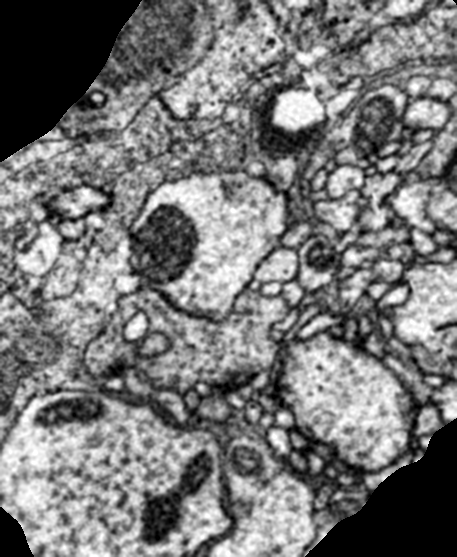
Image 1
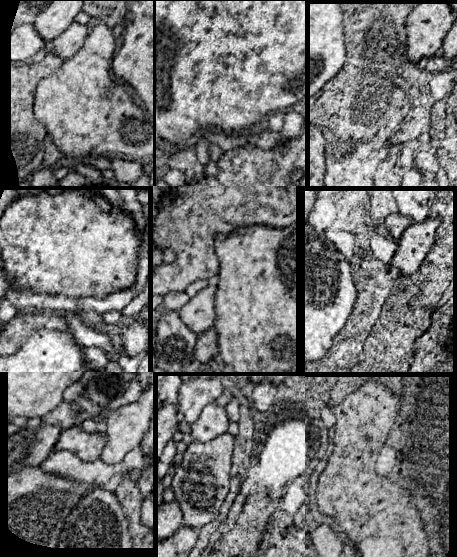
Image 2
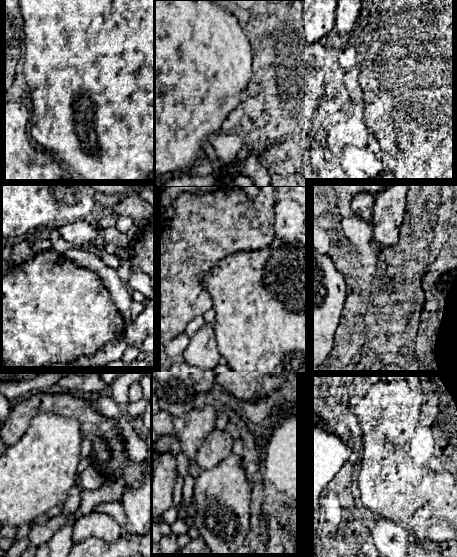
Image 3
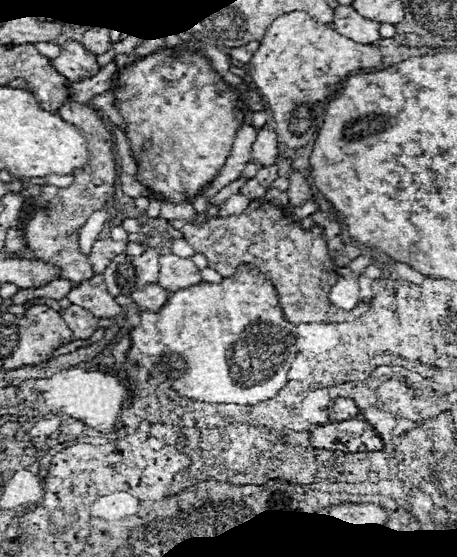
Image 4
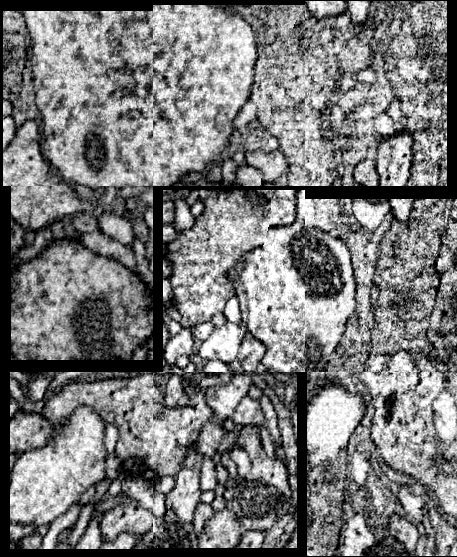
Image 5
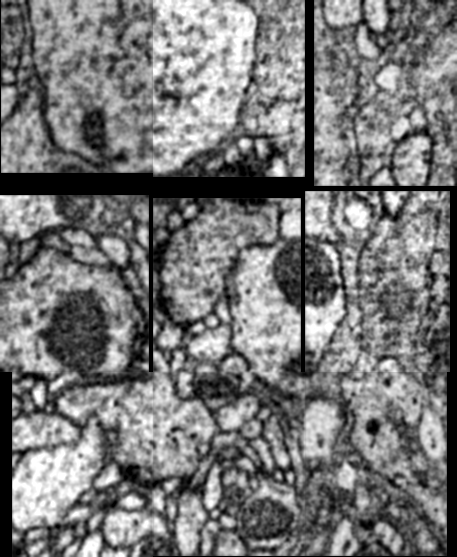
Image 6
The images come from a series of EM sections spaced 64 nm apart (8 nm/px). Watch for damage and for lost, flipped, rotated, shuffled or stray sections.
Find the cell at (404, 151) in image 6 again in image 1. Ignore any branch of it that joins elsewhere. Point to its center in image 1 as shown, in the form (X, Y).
(74, 204)

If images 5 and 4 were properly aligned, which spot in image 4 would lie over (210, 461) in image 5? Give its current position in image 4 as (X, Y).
(28, 292)

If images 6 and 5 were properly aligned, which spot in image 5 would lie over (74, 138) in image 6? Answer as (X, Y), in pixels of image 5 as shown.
(74, 170)

